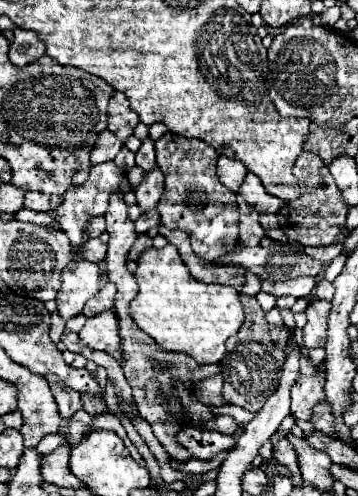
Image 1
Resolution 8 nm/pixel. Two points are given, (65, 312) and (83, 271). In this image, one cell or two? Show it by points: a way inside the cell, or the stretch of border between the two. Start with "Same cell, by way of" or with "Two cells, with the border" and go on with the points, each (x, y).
Same cell, by way of (68, 309)

